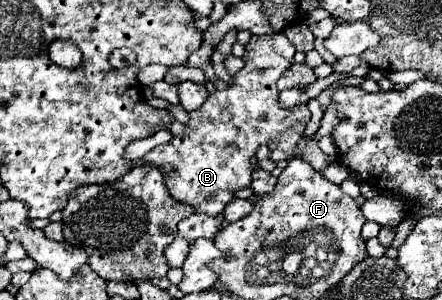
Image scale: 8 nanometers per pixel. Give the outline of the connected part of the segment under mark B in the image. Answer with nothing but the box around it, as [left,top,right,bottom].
[142,33,310,215]

